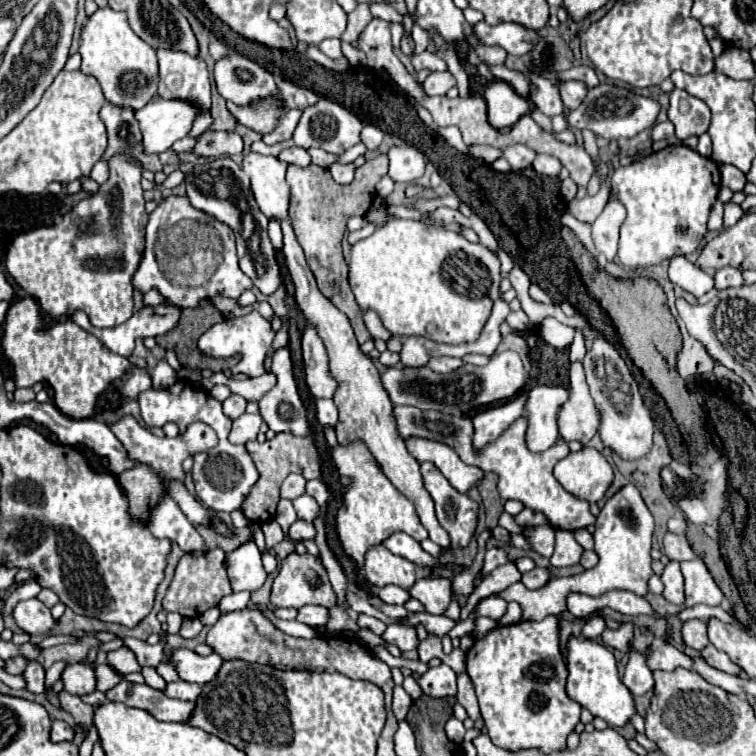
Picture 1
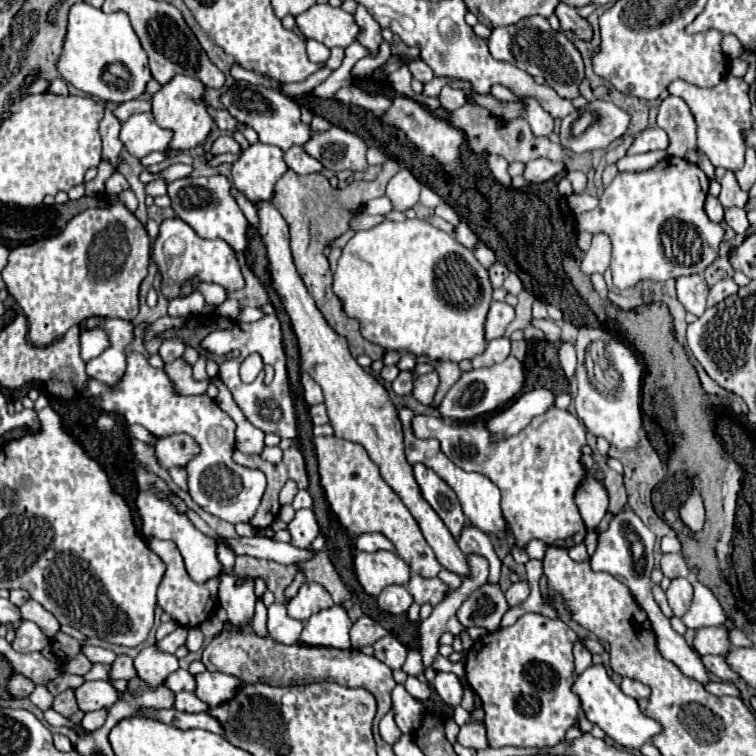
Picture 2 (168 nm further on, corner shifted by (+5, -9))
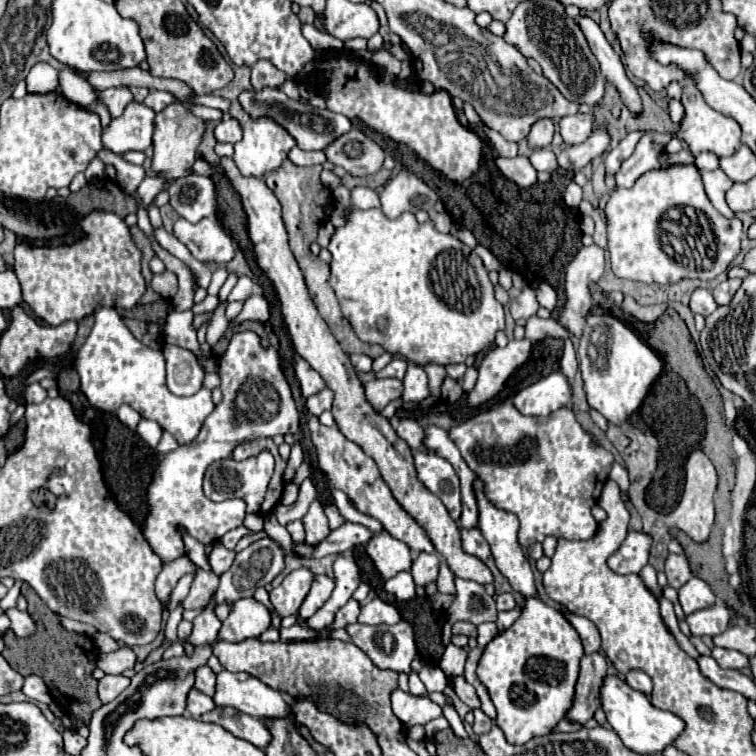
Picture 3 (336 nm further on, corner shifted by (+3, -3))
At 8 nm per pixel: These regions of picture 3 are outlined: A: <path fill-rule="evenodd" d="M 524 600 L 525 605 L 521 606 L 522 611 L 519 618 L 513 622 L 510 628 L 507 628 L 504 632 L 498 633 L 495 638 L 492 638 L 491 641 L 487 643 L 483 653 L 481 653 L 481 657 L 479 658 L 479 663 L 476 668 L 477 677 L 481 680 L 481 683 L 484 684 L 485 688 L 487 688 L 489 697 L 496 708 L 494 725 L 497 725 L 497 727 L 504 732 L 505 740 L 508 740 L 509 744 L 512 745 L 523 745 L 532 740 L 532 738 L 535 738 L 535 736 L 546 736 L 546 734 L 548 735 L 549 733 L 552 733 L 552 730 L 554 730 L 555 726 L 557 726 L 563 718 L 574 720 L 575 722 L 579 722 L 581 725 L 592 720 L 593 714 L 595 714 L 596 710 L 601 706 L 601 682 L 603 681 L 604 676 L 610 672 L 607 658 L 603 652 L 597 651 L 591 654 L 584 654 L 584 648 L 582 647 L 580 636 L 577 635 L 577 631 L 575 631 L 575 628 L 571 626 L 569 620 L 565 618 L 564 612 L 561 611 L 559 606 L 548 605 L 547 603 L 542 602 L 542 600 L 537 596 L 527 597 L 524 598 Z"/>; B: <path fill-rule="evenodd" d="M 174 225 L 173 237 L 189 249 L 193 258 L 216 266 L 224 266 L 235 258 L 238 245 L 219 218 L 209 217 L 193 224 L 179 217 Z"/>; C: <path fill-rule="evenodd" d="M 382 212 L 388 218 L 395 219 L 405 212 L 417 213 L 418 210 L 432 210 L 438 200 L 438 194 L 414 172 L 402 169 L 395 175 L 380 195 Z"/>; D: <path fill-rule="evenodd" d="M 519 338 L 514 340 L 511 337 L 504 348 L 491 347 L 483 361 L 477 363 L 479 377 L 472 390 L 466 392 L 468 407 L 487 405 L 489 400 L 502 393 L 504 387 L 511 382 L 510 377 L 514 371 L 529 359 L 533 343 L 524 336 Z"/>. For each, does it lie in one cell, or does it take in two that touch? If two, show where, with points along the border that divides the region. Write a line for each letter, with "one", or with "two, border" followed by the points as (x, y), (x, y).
A: two, border (584, 654), (579, 660), (574, 696), (565, 713), (566, 717)
B: one
C: one
D: one

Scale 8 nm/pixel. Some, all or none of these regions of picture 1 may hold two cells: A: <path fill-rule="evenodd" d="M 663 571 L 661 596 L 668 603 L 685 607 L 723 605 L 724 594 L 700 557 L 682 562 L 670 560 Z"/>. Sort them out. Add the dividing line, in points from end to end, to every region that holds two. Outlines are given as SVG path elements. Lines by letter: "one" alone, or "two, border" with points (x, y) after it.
A: two, border (679, 562), (679, 569), (683, 578), (685, 605)

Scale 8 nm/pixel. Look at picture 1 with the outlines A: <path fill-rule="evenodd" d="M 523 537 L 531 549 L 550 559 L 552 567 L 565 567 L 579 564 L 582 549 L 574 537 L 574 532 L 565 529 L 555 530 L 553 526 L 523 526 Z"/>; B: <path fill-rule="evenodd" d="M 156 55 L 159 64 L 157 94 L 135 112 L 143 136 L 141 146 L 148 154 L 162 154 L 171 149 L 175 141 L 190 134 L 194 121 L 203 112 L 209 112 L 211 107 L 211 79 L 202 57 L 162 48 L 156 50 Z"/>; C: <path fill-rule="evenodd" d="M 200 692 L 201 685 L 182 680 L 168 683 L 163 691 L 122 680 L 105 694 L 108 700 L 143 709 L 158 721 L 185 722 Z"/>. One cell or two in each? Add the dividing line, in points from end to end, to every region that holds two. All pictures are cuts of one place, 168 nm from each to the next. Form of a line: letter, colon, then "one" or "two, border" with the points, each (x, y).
A: two, border (555, 530), (554, 547), (549, 558)
B: two, border (157, 95), (163, 98), (183, 97), (194, 101), (203, 111)
C: two, border (162, 692), (169, 697), (189, 700), (193, 703)

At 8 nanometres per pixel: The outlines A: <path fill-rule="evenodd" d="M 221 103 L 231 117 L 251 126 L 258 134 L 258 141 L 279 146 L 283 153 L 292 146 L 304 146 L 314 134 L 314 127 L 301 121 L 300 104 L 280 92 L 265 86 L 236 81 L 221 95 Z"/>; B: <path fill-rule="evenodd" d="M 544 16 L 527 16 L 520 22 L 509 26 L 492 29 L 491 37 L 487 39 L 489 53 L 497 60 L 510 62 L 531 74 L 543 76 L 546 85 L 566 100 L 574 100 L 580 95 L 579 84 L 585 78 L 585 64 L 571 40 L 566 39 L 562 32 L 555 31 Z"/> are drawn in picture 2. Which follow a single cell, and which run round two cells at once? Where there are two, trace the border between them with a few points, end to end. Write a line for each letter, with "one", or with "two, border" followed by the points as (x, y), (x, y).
A: one
B: one

